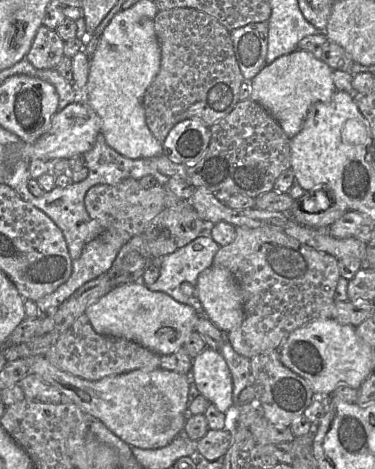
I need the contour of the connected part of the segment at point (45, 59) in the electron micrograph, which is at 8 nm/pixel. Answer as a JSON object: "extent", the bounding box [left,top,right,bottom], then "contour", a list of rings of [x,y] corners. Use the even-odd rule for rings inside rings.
{"extent":[25,25,64,69],"contour":[[[42,25],[25,58],[37,69],[55,69],[64,57],[64,43],[56,30]]]}

